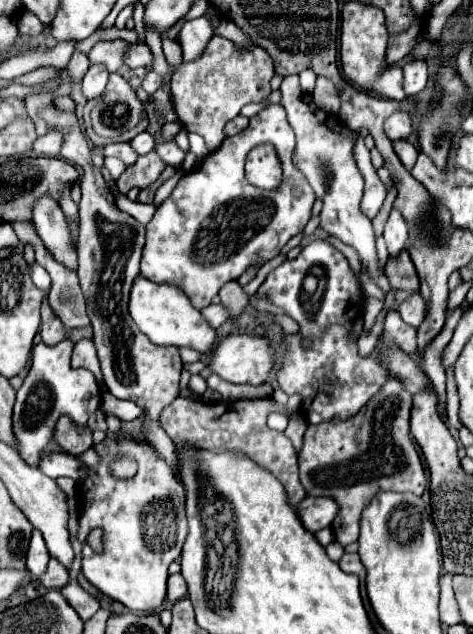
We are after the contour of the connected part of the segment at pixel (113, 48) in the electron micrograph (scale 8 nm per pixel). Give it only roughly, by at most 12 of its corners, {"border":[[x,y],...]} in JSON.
{"border":[[127,41],[97,43],[89,61],[117,73],[125,63]]}

